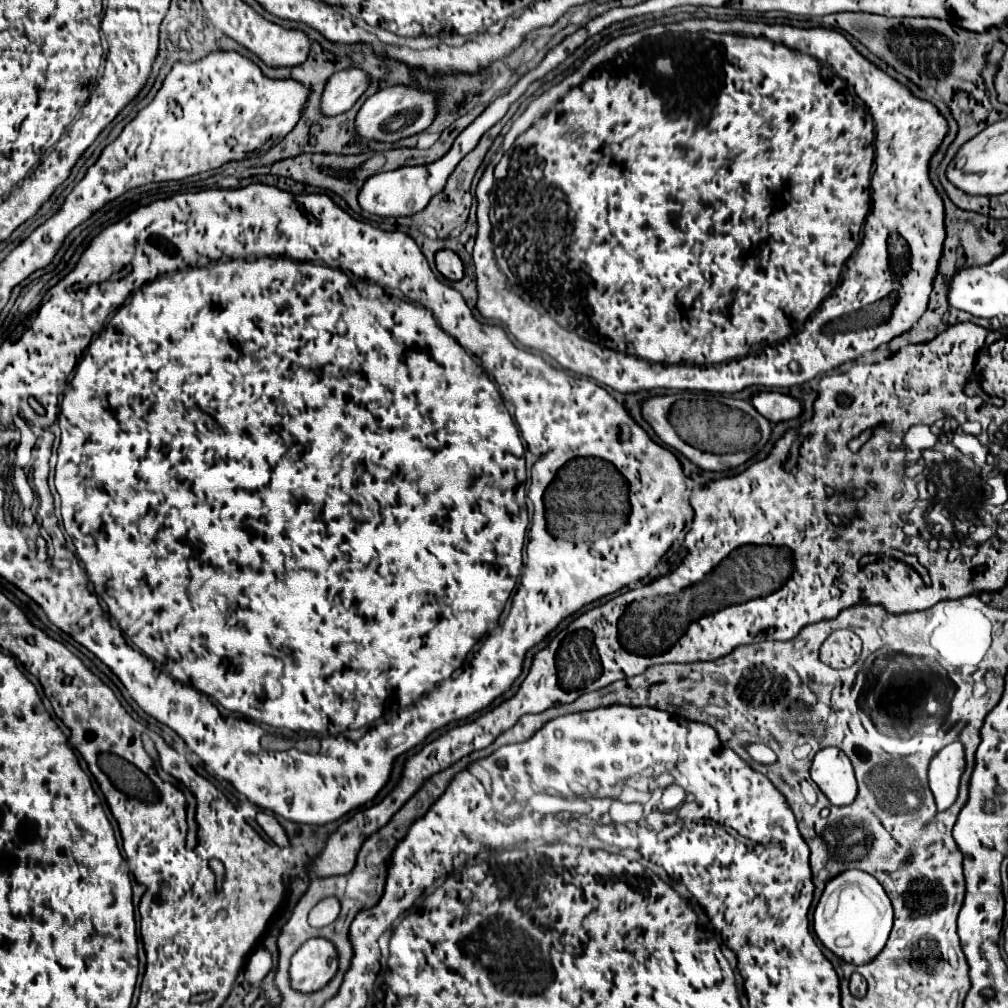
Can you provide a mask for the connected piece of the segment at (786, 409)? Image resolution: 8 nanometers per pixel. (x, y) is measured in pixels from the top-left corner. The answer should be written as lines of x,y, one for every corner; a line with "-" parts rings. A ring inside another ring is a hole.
778,391
754,395
752,397
752,405
770,423
790,421
790,419
800,417
800,413
802,413
802,407
800,407
800,401
798,399
794,399
790,395
784,395
784,393
778,393

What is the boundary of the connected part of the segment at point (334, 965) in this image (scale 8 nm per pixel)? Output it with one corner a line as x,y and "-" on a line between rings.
308,939
292,957
292,987
308,993
322,989
338,971
338,949
326,939

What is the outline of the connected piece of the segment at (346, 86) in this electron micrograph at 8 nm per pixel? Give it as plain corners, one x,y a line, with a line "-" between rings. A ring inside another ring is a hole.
358,67
334,73
322,95
322,111
326,115
346,113
364,95
368,85
368,75

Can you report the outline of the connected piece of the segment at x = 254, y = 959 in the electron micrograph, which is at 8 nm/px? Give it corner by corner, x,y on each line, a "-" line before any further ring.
260,947
256,949
250,959
248,959
248,965
246,965
246,979
252,983
252,985
260,985
260,981
270,973
274,965
274,955
266,949
266,947

